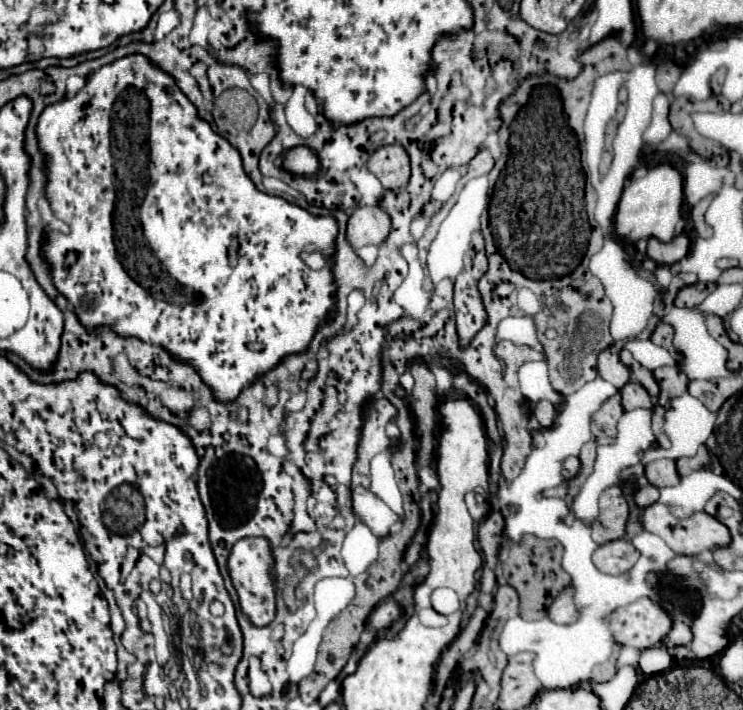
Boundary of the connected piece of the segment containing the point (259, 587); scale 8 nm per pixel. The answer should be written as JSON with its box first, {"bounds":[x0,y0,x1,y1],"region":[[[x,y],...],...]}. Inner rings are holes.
{"bounds":[227,537,275,627],"region":[[[245,537],[237,541],[231,549],[227,567],[233,581],[233,587],[239,595],[241,611],[251,619],[251,623],[263,627],[269,625],[275,617],[275,573],[273,573],[275,557],[265,537]]]}

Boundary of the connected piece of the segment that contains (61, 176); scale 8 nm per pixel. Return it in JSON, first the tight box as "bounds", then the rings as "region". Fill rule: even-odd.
{"bounds":[37,53,337,401],"region":[[[135,53],[135,55],[121,57],[109,65],[103,65],[101,69],[97,69],[93,75],[87,77],[85,87],[75,97],[65,97],[53,105],[47,105],[47,109],[39,117],[37,137],[39,137],[39,147],[47,157],[49,177],[47,177],[45,191],[47,191],[51,211],[59,219],[63,219],[71,229],[69,235],[49,231],[47,241],[43,245],[43,257],[53,265],[51,275],[55,287],[69,299],[69,303],[75,307],[79,321],[87,329],[93,329],[95,325],[107,325],[123,337],[133,335],[145,343],[163,345],[177,359],[191,363],[201,375],[201,379],[213,389],[219,401],[231,401],[239,395],[243,387],[251,385],[259,375],[273,369],[281,361],[281,357],[285,357],[287,353],[299,353],[307,349],[311,337],[315,335],[315,329],[319,327],[319,321],[323,321],[323,317],[327,317],[327,313],[335,309],[331,257],[335,247],[337,221],[333,217],[313,217],[309,211],[301,209],[295,203],[257,191],[257,187],[241,167],[239,151],[227,139],[217,135],[207,121],[199,121],[197,109],[179,91],[175,79],[163,69],[159,69],[157,65],[153,65],[145,55]],[[303,249],[321,251],[327,259],[327,267],[319,273],[313,273],[299,259],[299,253]],[[71,251],[77,253],[77,259],[75,263],[67,265],[65,261]]]}

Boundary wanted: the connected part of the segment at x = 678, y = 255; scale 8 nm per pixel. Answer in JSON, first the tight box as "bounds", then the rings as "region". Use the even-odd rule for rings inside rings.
{"bounds":[647,235,689,265],"region":[[[679,235],[671,239],[669,243],[661,243],[655,239],[649,239],[647,243],[647,257],[653,259],[657,265],[673,265],[681,261],[689,251],[689,237]]]}

